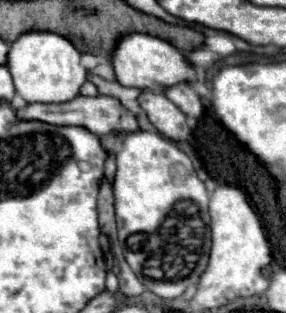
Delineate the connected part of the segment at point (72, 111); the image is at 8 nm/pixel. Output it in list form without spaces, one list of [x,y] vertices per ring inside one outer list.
[[[76,96],[74,100],[62,102],[62,104],[26,104],[22,108],[16,108],[16,120],[38,120],[52,126],[82,126],[96,136],[104,136],[108,132],[126,134],[126,132],[138,130],[136,118],[116,98],[110,98],[110,96],[98,96],[98,98]]]

